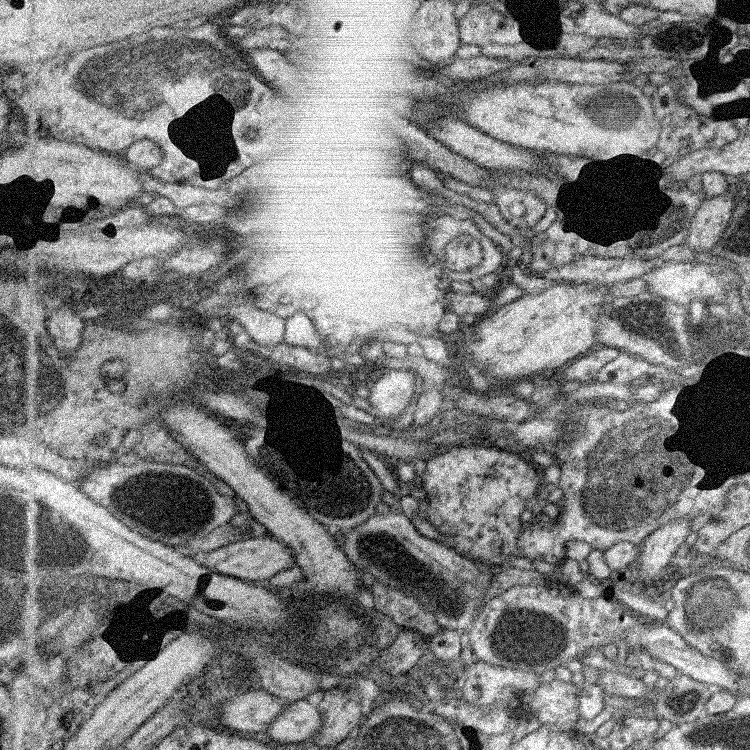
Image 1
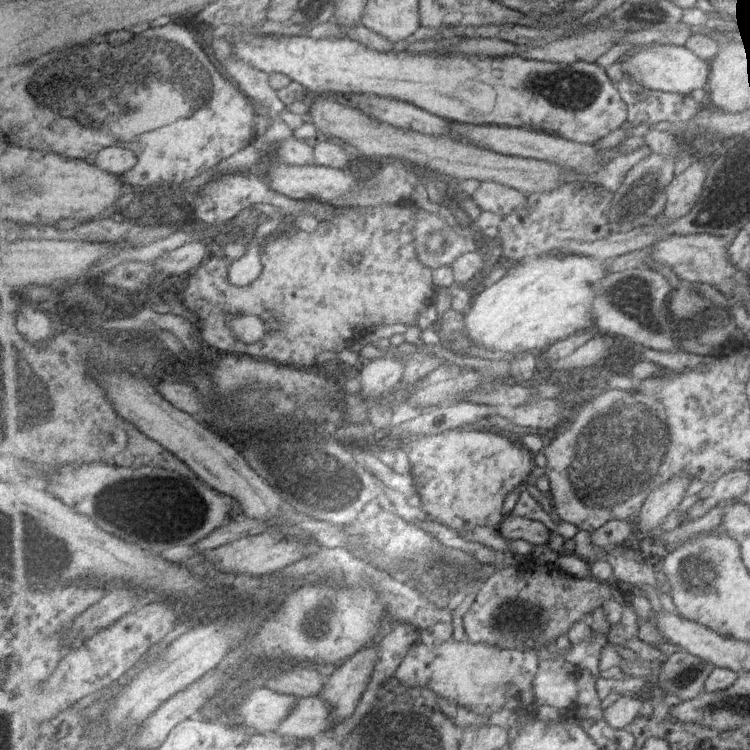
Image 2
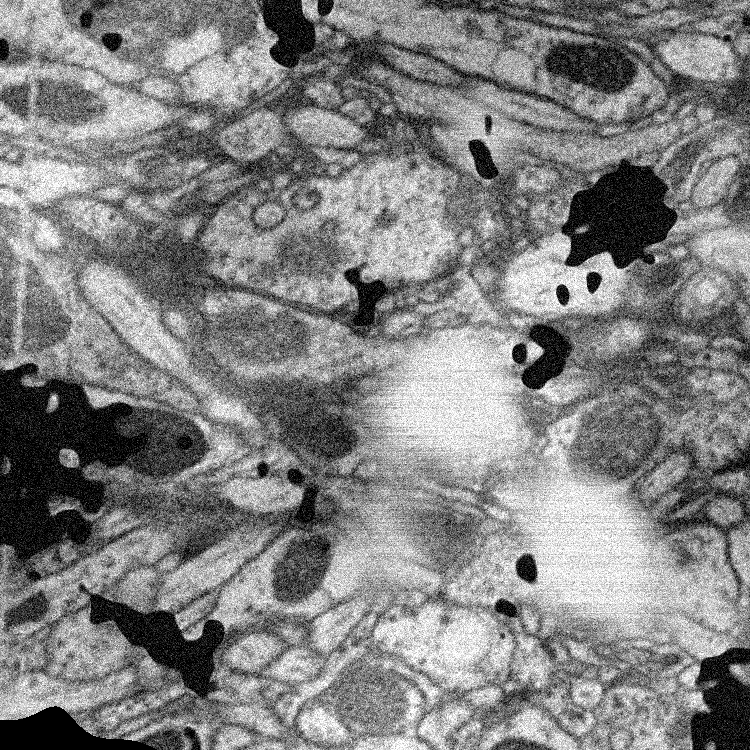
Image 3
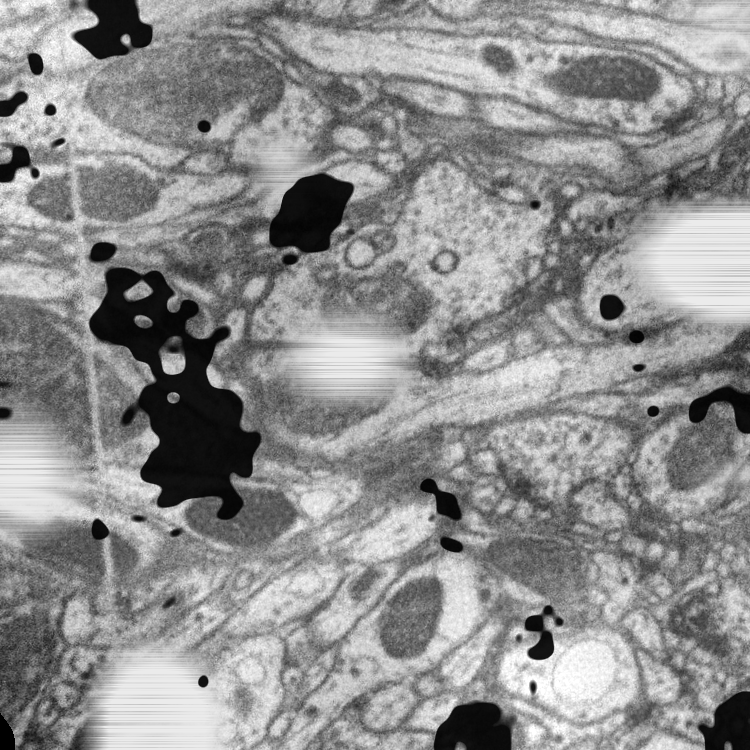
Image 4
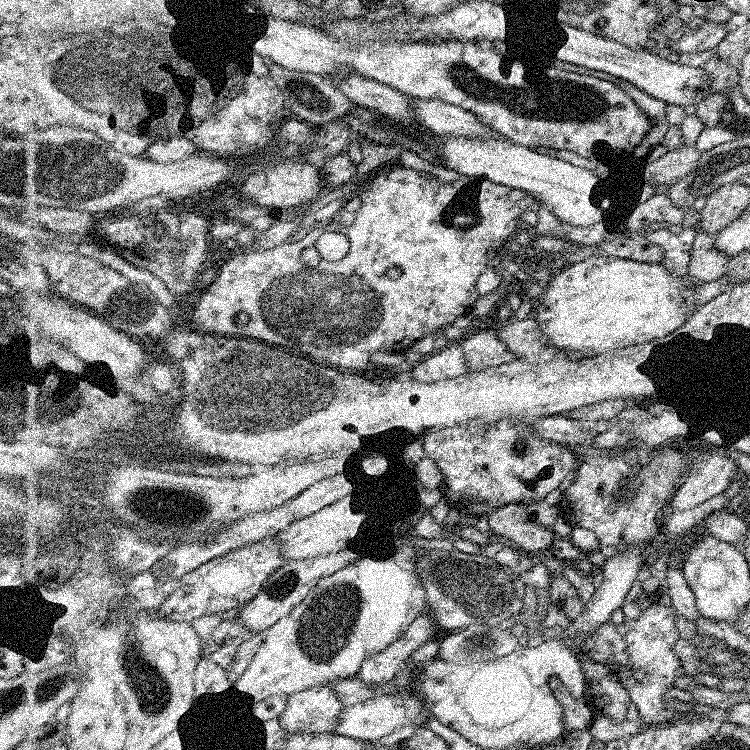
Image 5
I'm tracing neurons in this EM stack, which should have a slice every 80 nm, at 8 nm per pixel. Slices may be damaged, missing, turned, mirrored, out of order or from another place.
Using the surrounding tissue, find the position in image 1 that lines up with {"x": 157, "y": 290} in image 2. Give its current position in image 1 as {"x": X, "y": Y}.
{"x": 183, "y": 287}

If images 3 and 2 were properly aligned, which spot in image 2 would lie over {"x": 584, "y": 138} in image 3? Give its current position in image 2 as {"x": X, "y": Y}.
{"x": 551, "y": 160}

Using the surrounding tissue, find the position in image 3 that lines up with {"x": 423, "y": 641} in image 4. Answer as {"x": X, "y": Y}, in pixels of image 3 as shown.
{"x": 309, "y": 592}

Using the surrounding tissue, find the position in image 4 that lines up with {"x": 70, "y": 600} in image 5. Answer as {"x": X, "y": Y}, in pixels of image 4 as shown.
{"x": 152, "y": 617}

